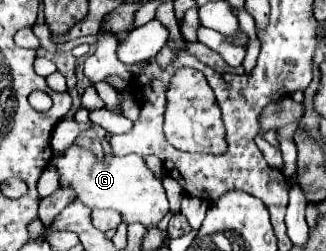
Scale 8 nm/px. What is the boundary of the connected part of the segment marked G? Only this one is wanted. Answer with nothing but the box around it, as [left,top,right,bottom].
[51,144,169,226]

